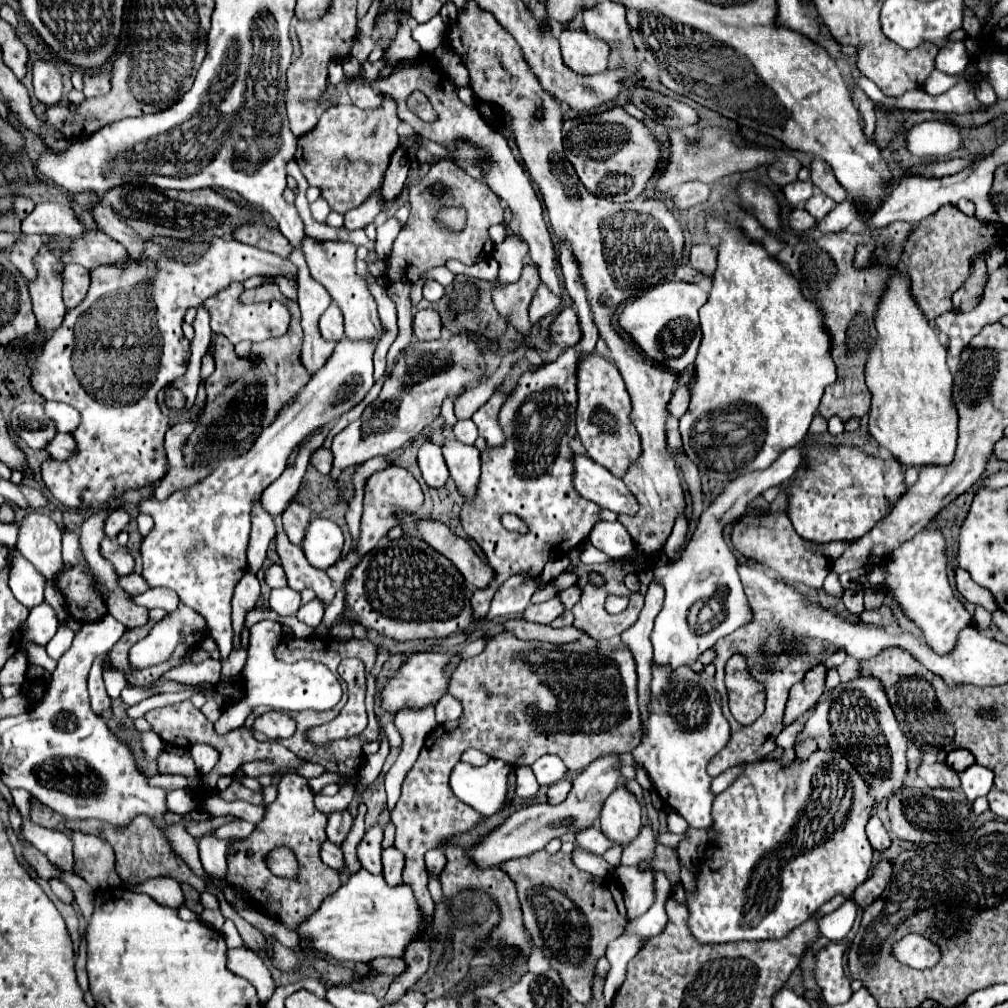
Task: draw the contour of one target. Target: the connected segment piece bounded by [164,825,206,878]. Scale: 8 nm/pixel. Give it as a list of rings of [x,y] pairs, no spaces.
[[[172,825],[172,827],[164,827],[166,837],[170,841],[170,847],[192,867],[192,871],[196,871],[200,877],[205,878],[205,870],[198,857],[198,843],[192,835],[186,833],[186,829],[182,825]]]

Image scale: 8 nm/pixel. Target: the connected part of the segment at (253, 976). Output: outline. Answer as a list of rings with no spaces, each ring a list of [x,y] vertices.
[[[246,947],[244,949],[228,949],[226,951],[226,967],[234,975],[248,979],[256,987],[262,1003],[266,1003],[272,997],[276,985],[272,981],[268,967],[254,951],[250,951]]]

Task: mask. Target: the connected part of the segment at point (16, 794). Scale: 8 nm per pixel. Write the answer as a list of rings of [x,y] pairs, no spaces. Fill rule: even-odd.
[[[10,789],[10,795],[12,795],[14,805],[22,813],[22,817],[28,819],[30,817],[30,793],[26,793],[24,789]]]

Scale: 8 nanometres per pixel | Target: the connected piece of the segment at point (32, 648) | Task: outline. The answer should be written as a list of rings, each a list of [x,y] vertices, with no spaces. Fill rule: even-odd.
[[[28,645],[28,655],[30,655],[30,665],[40,665],[48,673],[52,673],[56,669],[56,661],[48,657],[48,653],[44,651],[44,647],[40,647],[40,645]]]

